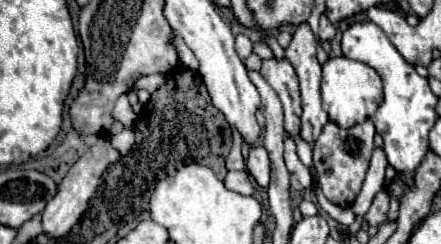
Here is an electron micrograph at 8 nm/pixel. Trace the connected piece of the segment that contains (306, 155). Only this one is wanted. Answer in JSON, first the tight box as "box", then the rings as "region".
{"box":[286,133,312,169],"region":[[[286,133],[286,137],[290,137],[290,139],[296,143],[296,149],[298,149],[298,157],[300,157],[300,161],[302,161],[306,167],[312,169],[312,147],[310,147],[300,135],[290,135],[290,133]]]}

